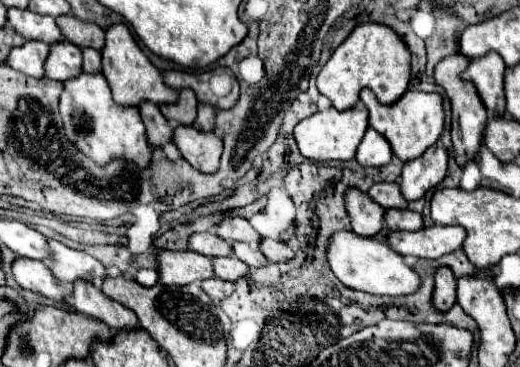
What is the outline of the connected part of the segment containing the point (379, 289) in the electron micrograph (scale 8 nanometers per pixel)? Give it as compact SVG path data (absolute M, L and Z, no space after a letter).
M336 232L328 244L328 262L336 278L352 288L374 296L406 296L420 288L420 276L404 264L404 258L376 238L360 238L354 232Z

